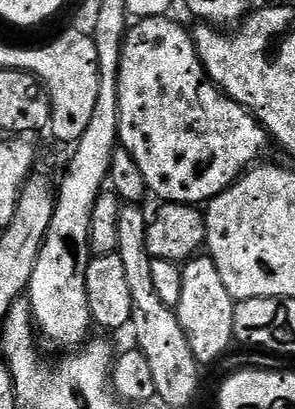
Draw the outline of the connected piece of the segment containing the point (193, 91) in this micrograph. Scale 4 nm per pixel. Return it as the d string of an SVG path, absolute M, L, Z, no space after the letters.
M139 18L126 31L118 73L118 140L121 149L132 152L132 160L140 167L151 195L162 198L158 200L163 203L206 204L261 159L258 157L266 150L268 135L246 107L231 100L206 77L193 33L172 19Z

